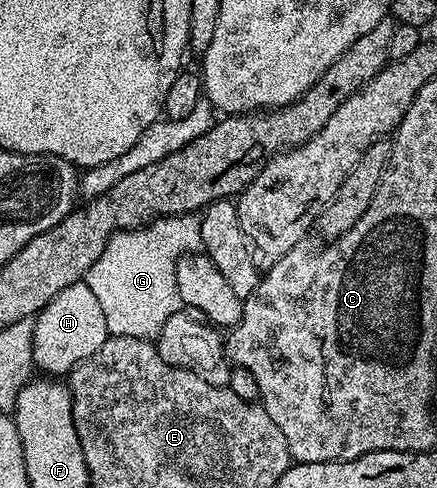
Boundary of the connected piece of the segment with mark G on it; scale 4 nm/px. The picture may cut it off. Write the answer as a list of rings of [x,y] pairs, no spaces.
[[[196,214],[162,216],[143,228],[113,231],[86,277],[106,317],[108,335],[143,340],[159,336],[166,318],[182,308],[176,261],[200,251],[200,216]]]

